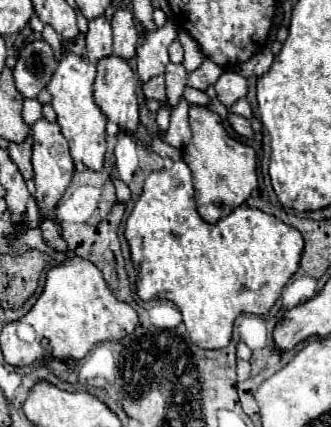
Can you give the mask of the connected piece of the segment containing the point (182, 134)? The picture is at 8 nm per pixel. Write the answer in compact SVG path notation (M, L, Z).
M182 97L180 103L172 109L168 131L160 133L162 139L176 149L184 149L188 145L190 137L192 137L192 131L190 131L190 125L188 125L188 107L190 107L190 103Z

